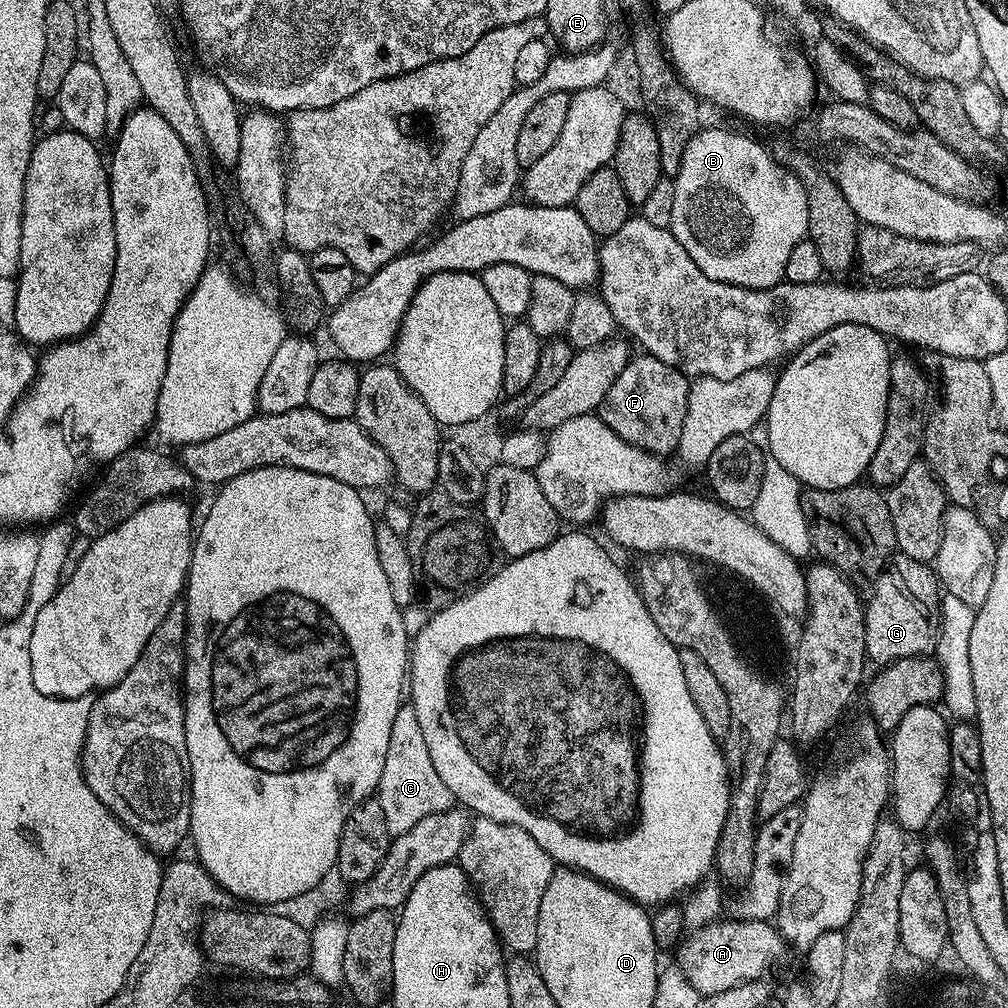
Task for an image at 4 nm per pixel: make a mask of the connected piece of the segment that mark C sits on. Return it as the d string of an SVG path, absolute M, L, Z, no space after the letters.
M408 702L401 703L398 714L394 714L394 726L390 726L390 746L386 746L386 766L382 766L378 799L382 814L386 814L386 830L392 838L406 834L422 818L430 818L430 814L438 814L454 804L446 782L434 770L422 726L418 726L418 716Z

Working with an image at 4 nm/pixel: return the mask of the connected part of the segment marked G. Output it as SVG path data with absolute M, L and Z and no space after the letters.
M893 555L871 589L872 597L867 597L864 610L864 629L866 630L866 650L869 661L877 660L877 665L887 666L911 656L927 656L936 647L936 638L940 635L940 598L942 585L936 579L935 571L914 558Z

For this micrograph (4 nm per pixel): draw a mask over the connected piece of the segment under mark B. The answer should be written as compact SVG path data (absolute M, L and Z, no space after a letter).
M701 127L700 131L694 134L694 138L690 138L690 146L686 146L686 154L682 154L682 166L674 179L676 181L674 214L670 230L674 234L674 238L678 238L682 250L686 250L686 254L690 254L694 266L698 266L698 270L702 270L702 274L706 274L706 278L714 278L718 282L726 282L743 288L772 288L784 280L784 271L786 262L790 262L790 253L794 251L794 246L798 246L798 242L805 239L808 234L808 203L806 202L806 190L800 179L794 173L787 172L774 159L771 151L765 145L763 148L754 137L743 136L740 132L731 132L728 128Z

